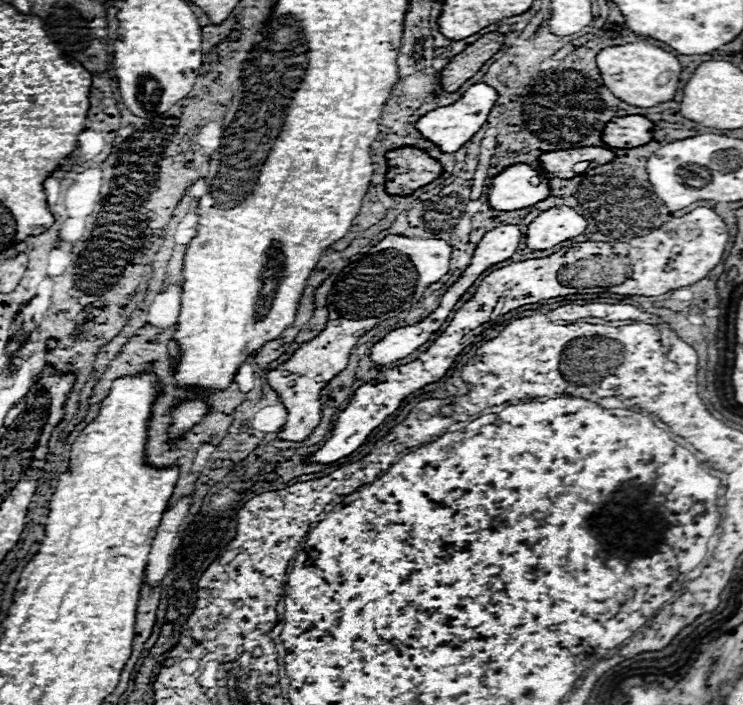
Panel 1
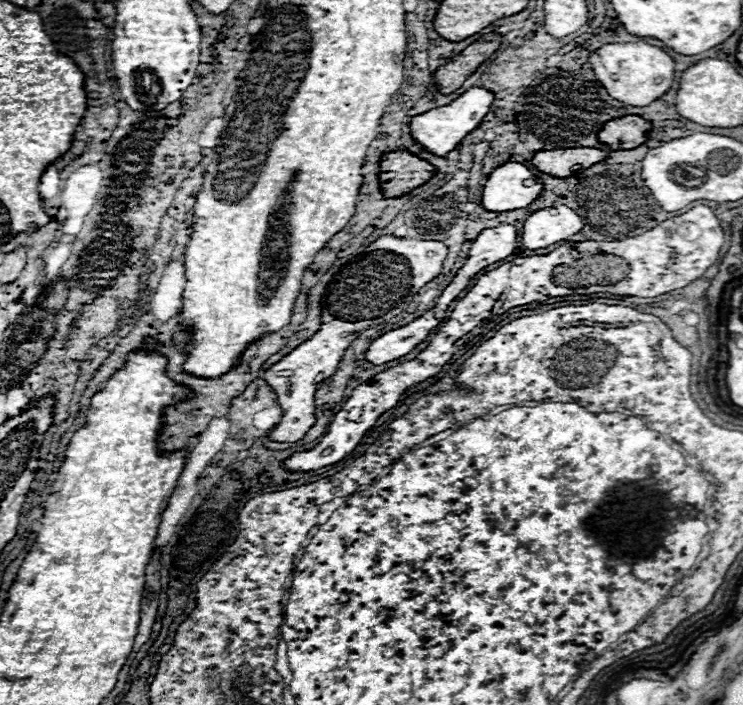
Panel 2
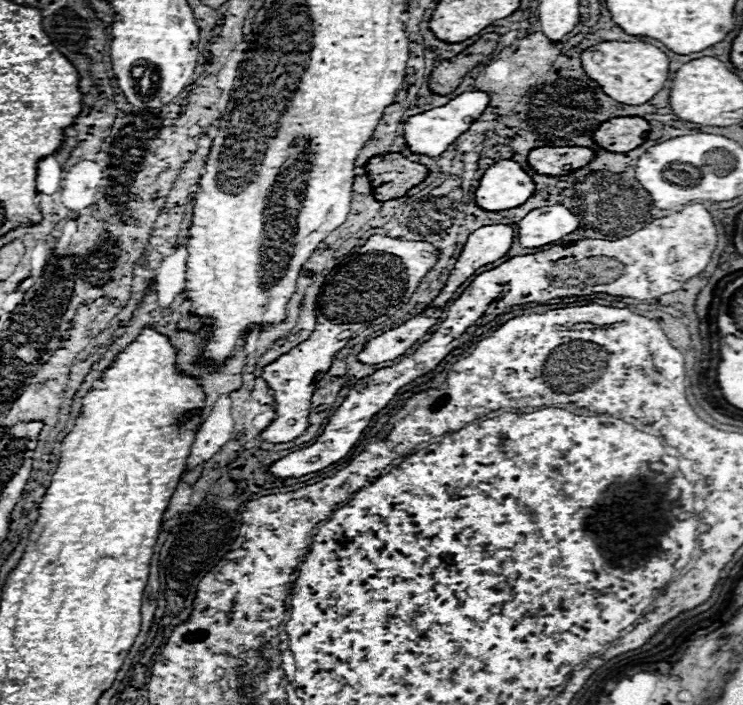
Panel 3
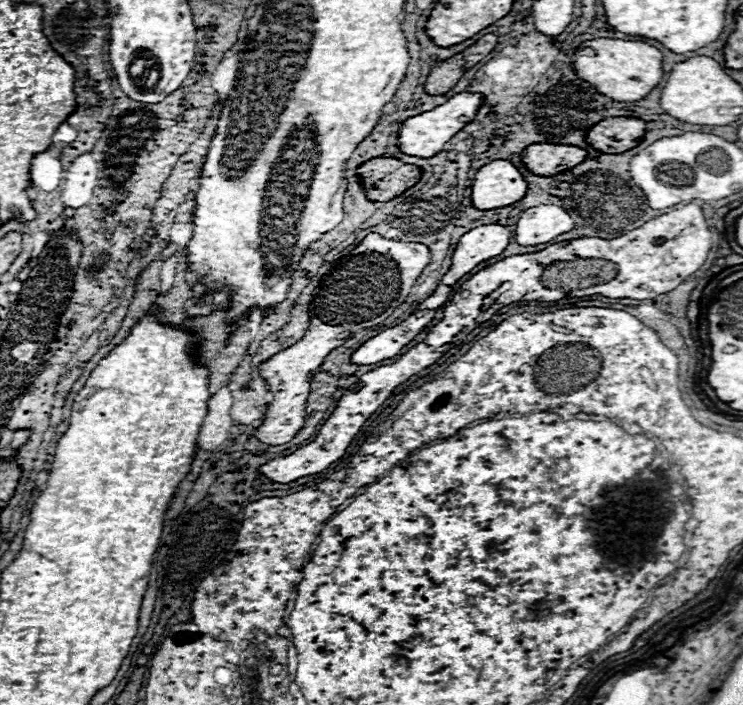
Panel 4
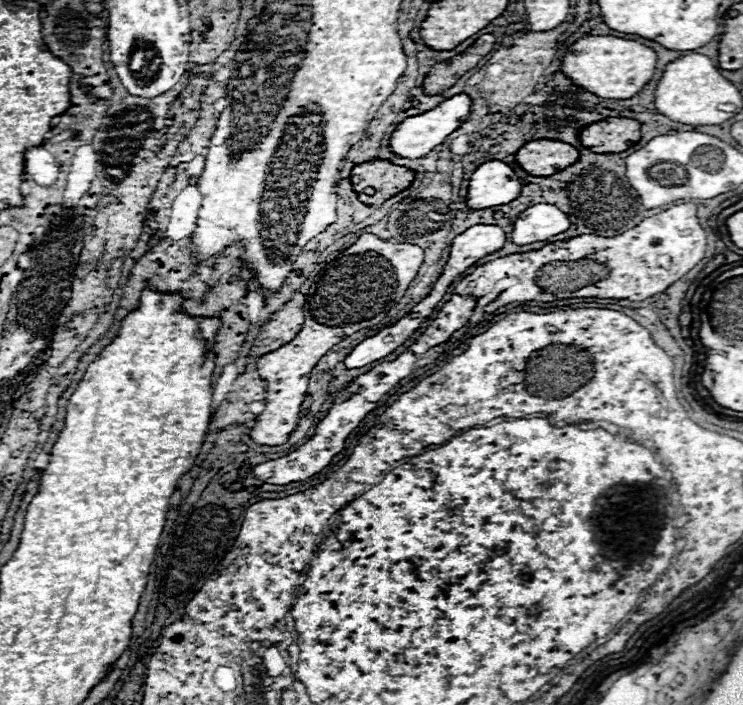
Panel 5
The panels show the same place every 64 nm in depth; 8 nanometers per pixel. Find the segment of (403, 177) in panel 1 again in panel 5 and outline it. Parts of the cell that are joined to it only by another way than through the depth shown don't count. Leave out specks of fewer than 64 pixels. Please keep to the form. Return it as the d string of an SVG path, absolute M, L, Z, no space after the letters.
M370 160L354 166L350 172L354 192L368 206L386 202L388 198L406 190L412 180L412 170L404 166L394 166L386 160Z

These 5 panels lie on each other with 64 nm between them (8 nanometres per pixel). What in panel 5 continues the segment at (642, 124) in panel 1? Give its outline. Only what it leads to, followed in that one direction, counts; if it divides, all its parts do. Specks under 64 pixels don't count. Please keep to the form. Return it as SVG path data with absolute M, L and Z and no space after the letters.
M606 118L594 126L584 126L578 138L584 148L596 154L624 152L640 140L640 124L630 118Z

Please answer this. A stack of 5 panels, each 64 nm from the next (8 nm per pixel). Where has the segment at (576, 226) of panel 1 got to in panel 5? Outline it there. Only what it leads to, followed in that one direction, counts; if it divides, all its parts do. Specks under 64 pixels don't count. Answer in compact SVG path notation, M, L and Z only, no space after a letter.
M536 204L518 214L510 232L510 240L518 246L524 246L530 242L540 242L550 236L556 236L568 230L568 226L568 216L554 204Z

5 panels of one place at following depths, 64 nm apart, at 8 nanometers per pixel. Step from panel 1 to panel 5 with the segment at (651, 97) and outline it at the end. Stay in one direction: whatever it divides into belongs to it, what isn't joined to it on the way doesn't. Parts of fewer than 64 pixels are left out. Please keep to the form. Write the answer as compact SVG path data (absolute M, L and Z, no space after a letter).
M586 36L576 40L564 54L562 72L576 86L598 94L600 98L630 98L638 94L654 74L656 52L642 46L636 40L624 40L616 36Z

